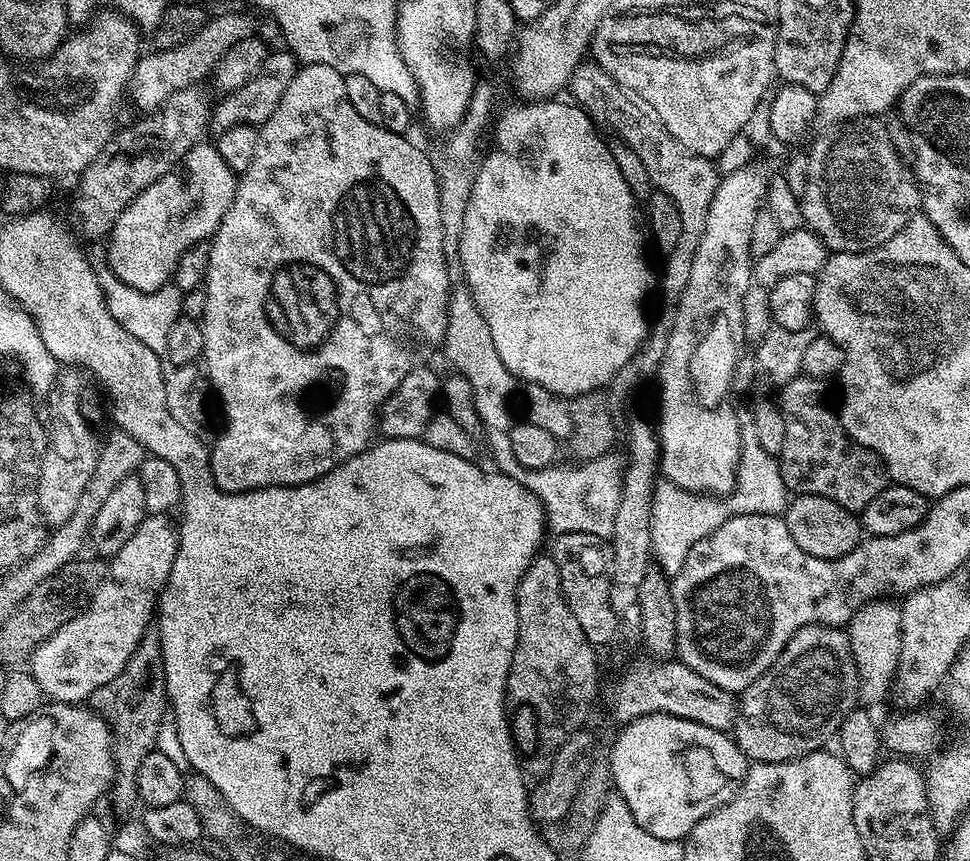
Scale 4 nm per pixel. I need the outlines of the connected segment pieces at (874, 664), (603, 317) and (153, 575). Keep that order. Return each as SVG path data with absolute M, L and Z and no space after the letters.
M888 598L863 604L847 625L848 641L860 679L860 700L873 706L893 691L898 670L898 654L902 650L902 614L900 604Z
M549 98L547 100L534 100L531 102L520 102L517 108L508 108L499 116L494 124L494 132L496 128L496 145L481 159L480 169L478 170L477 178L474 180L473 189L470 192L469 205L466 206L465 228L462 230L461 236L461 258L462 266L464 267L464 283L468 286L468 292L474 298L474 306L478 306L478 311L481 312L482 318L486 318L486 326L490 326L490 335L494 338L494 346L498 349L498 354L502 357L502 362L506 366L506 370L510 370L513 377L519 378L521 381L529 384L537 384L538 386L546 386L546 390L550 390L554 394L565 398L580 396L583 392L595 392L603 389L605 385L611 382L622 366L626 366L633 356L639 352L640 347L644 344L644 337L648 334L650 327L650 316L644 313L644 303L648 300L648 295L653 295L654 292L654 272L652 276L652 268L648 265L648 252L644 249L644 240L646 244L646 236L642 231L642 220L636 217L636 207L638 201L633 196L630 186L626 184L625 178L622 178L622 173L618 170L618 165L614 162L614 156L611 154L609 145L604 142L599 136L597 125L592 123L588 113L575 102L567 102L563 104L560 98Z
M160 514L145 516L138 530L130 534L126 546L111 557L108 575L87 608L32 651L32 677L49 701L79 705L98 686L106 686L110 678L118 678L122 666L130 662L130 654L134 654L142 634L157 615L160 593L170 578L170 570L174 570L174 558L178 554L177 525L164 524L164 520Z

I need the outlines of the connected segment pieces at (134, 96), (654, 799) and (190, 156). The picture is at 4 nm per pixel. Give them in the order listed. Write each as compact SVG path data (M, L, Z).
M243 11L221 17L212 16L202 26L202 30L198 30L194 38L182 42L182 46L152 50L149 56L148 53L141 55L132 75L132 81L128 84L127 95L130 100L141 108L139 110L141 113L147 114L160 108L162 102L170 98L170 94L189 88L192 84L207 81L215 70L216 63L226 54L226 50L230 50L230 46L238 46L242 38L253 35L254 28L248 15L247 11Z
M665 712L646 714L637 720L629 720L612 744L612 778L616 783L619 799L630 806L630 814L654 838L683 841L689 830L706 814L720 808L740 789L746 778L750 761L735 739L727 731L719 732L710 726L690 722L686 718L671 716Z
M201 142L194 145L177 167L158 178L158 182L146 186L146 190L142 190L142 194L138 194L138 198L134 198L126 210L122 210L106 240L107 267L118 274L126 286L134 286L134 290L153 292L169 283L178 258L182 258L182 254L195 244L205 243L216 233L222 218L226 218L226 210L230 210L230 202L234 202L237 179L237 173L232 172L226 162L222 162L222 154L218 154L215 143Z

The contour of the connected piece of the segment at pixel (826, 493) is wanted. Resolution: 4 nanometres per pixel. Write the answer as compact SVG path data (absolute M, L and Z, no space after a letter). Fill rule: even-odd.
M801 374L779 389L778 403L782 418L786 418L786 438L778 457L780 473L789 493L830 498L830 502L838 502L838 506L859 514L866 506L870 506L870 501L877 494L882 494L882 490L888 487L890 477L876 453L848 437L840 424L839 415L828 405L828 387L829 381Z

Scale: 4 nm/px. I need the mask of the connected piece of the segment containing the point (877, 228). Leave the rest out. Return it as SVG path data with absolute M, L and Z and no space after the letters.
M863 116L860 120L847 120L821 132L824 133L813 142L807 153L810 178L806 178L806 190L800 202L805 225L822 238L829 253L865 252L882 246L882 242L894 238L894 234L898 234L898 230L902 230L902 226L921 211L922 188L913 169L898 158L883 119Z

